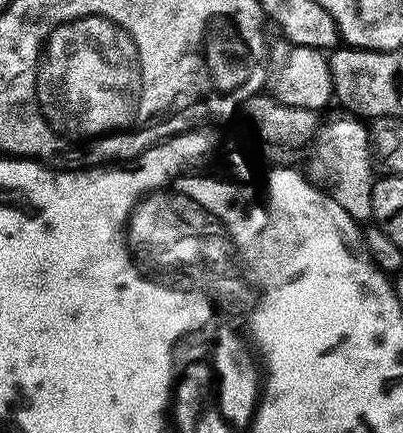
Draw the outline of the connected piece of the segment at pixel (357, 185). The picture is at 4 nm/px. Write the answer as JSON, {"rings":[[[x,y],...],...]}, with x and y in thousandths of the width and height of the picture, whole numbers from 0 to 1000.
{"rings":[[[851,263],[792,303],[784,339],[794,383],[826,432],[824,446],[849,480],[886,513],[921,506],[921,443],[933,393],[918,346],[916,293],[886,270]]]}

